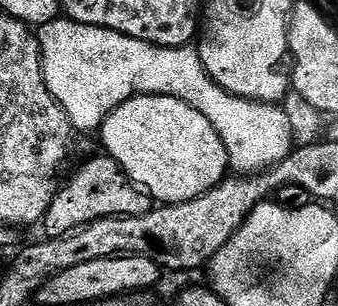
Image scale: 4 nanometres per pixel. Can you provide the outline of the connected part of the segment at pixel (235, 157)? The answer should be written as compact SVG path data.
M59 16L53 22L40 26L36 35L41 45L45 83L51 96L55 96L57 103L67 112L69 123L72 124L74 131L100 131L101 123L112 110L119 108L119 104L136 98L138 94L158 94L183 100L191 104L195 112L203 112L203 116L211 120L211 128L219 132L219 140L223 140L223 148L227 148L229 168L234 175L248 176L269 170L295 148L284 105L256 102L227 92L209 75L207 68L203 68L201 54L192 45L156 46L147 40L135 40L131 36L107 28L72 22L64 16Z

